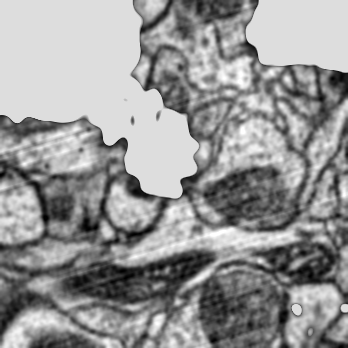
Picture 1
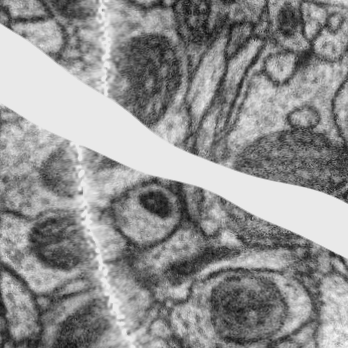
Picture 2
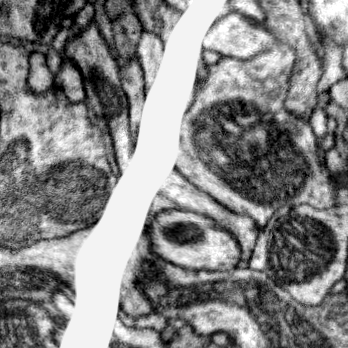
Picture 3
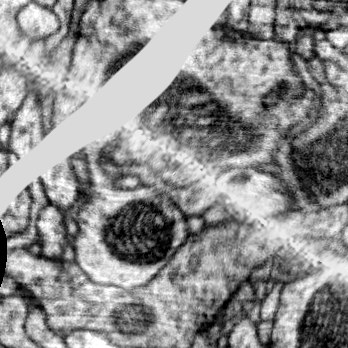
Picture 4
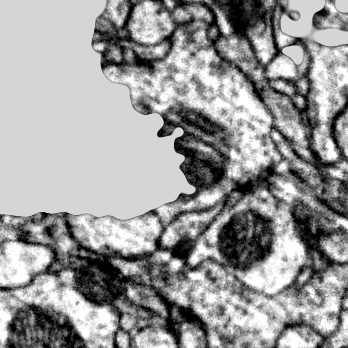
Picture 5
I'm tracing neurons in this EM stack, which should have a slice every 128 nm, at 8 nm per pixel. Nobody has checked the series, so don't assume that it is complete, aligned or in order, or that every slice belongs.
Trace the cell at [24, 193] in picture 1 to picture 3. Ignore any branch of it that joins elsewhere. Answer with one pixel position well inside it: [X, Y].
[304, 253]

